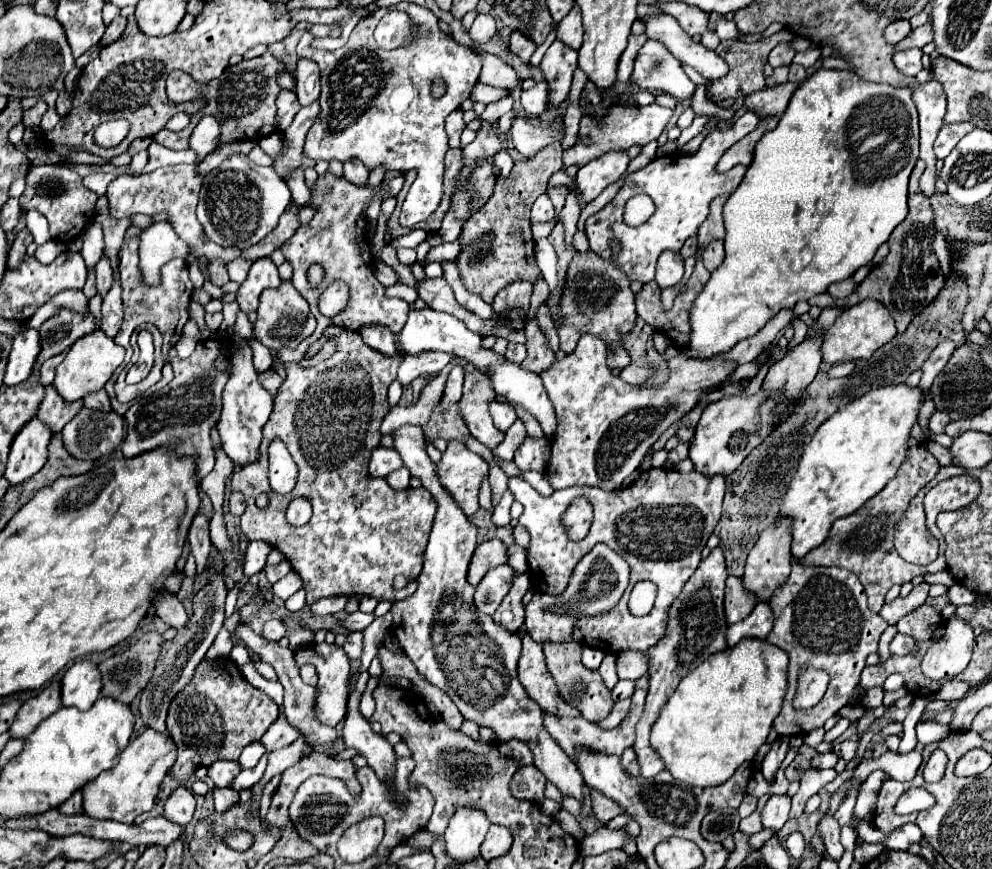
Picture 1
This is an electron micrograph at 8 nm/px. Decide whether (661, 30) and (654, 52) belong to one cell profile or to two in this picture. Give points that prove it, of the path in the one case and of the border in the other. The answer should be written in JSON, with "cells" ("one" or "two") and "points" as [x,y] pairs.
{"cells":"two","points":[[648,39],[663,43],[666,49],[676,59],[681,61],[681,64]]}

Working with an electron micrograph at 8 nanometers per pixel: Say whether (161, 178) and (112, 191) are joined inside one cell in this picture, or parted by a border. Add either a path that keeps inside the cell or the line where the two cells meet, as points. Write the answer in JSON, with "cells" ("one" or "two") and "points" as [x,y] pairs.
{"cells":"one","points":[[136,182]]}

